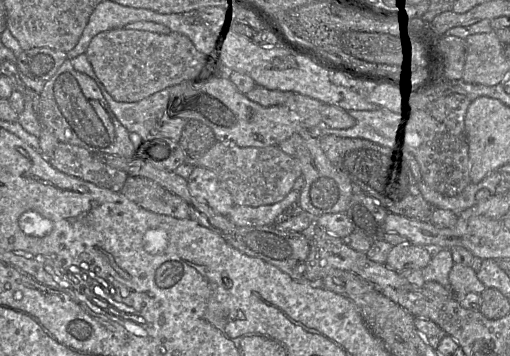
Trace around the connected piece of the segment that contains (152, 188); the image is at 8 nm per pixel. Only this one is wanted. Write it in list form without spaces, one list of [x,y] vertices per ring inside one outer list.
[[[129,176],[120,193],[148,211],[177,219],[190,218],[188,204],[152,180]]]

